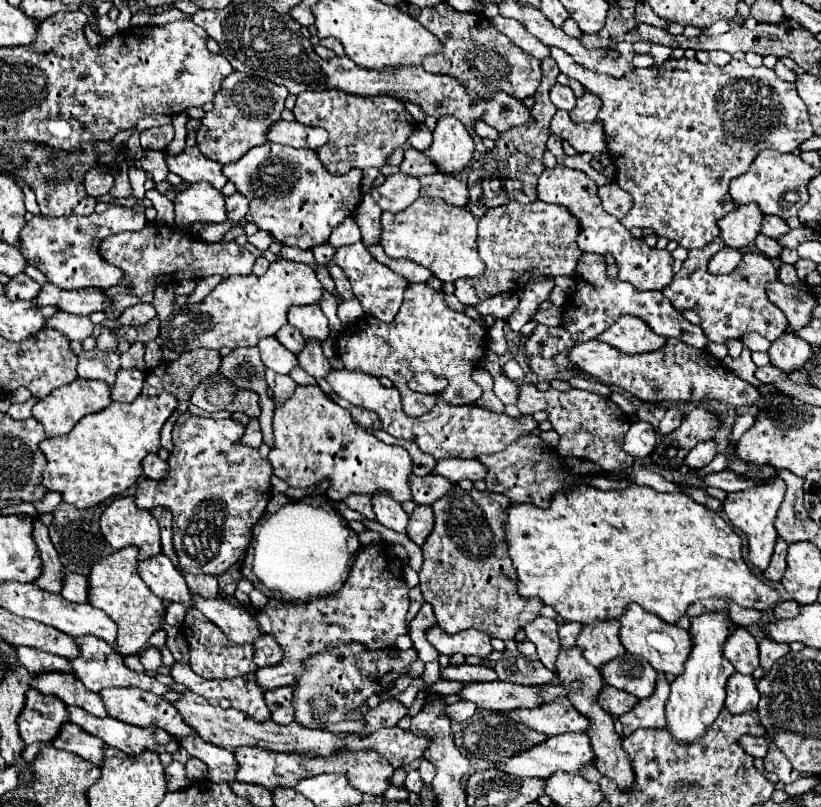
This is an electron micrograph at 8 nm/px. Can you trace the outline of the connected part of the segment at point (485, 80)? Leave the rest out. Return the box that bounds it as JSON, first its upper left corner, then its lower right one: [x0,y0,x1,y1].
[418,3,542,99]

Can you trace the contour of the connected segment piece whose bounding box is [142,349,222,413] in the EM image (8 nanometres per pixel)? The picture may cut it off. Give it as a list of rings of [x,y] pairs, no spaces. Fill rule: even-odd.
[[[186,351],[176,361],[164,361],[156,369],[152,369],[142,387],[142,395],[158,395],[170,391],[178,397],[178,411],[188,411],[188,403],[196,385],[204,379],[212,379],[220,371],[222,357],[218,351]]]

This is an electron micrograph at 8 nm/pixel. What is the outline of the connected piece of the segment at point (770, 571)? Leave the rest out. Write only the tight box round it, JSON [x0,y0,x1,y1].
[764,539,788,583]

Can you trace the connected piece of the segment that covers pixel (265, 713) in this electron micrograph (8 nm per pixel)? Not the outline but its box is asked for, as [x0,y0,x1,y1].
[170,663,270,721]

